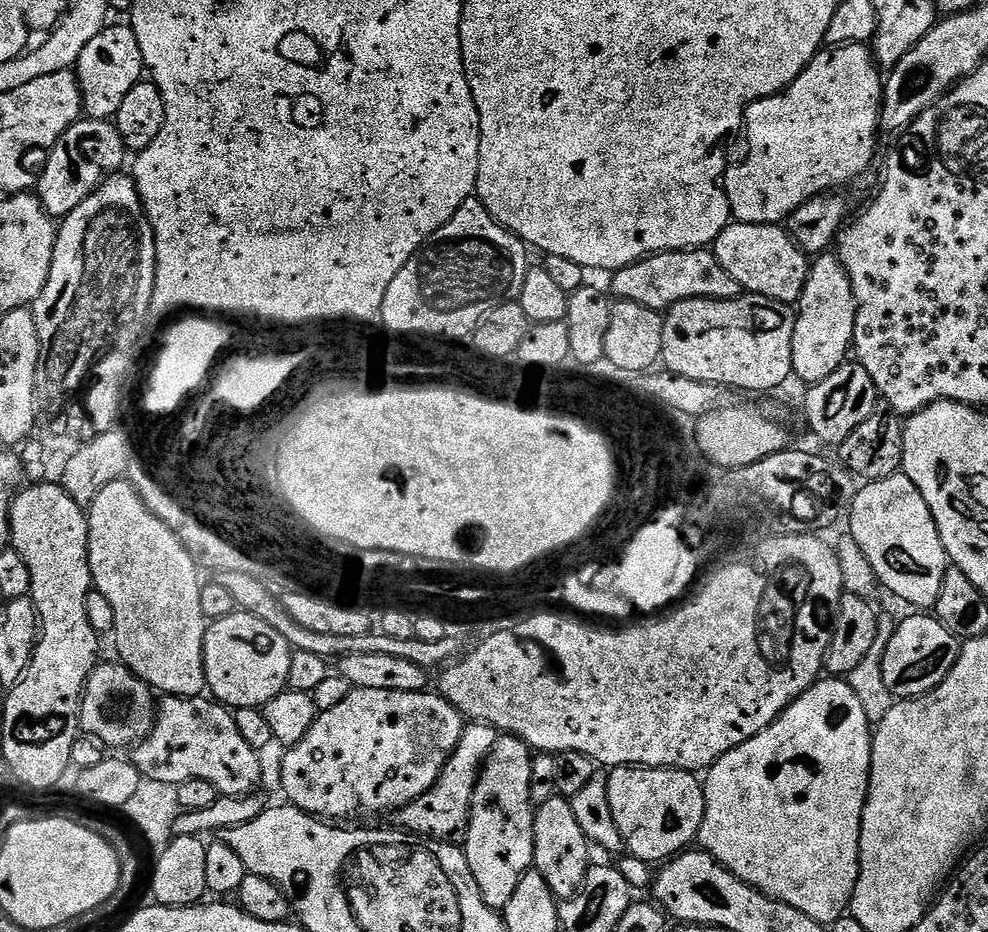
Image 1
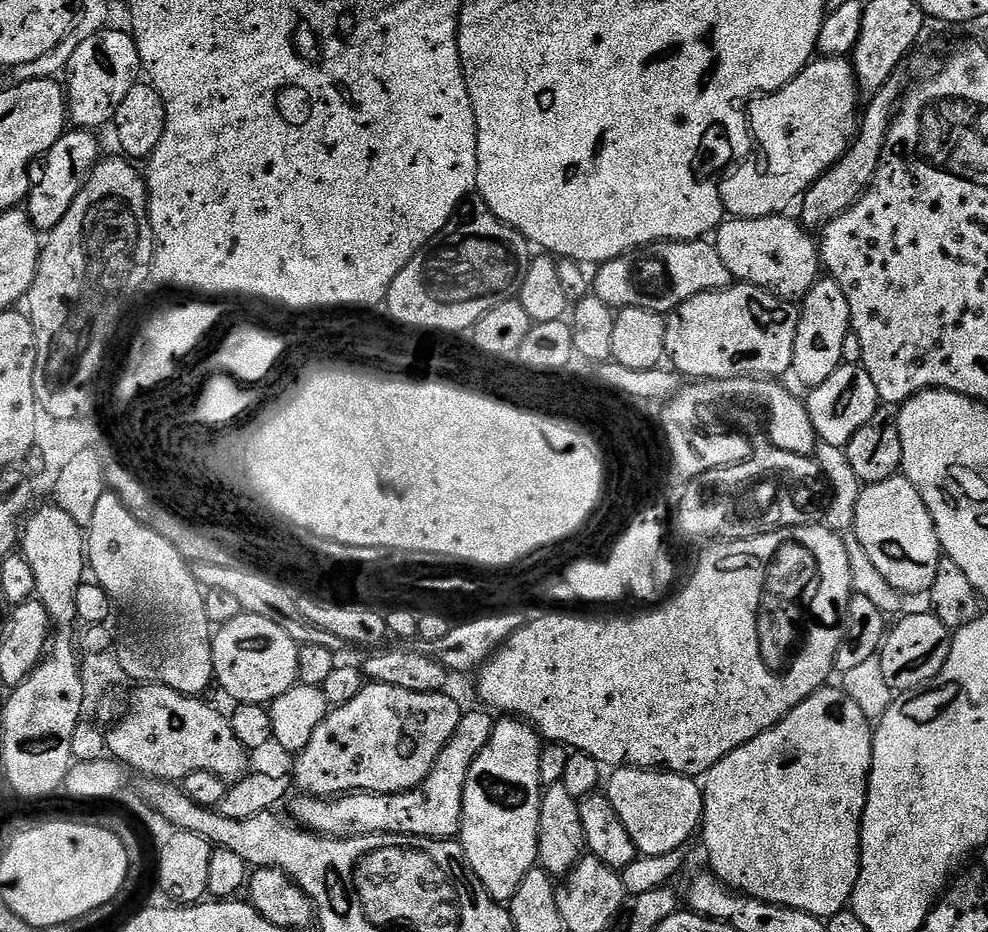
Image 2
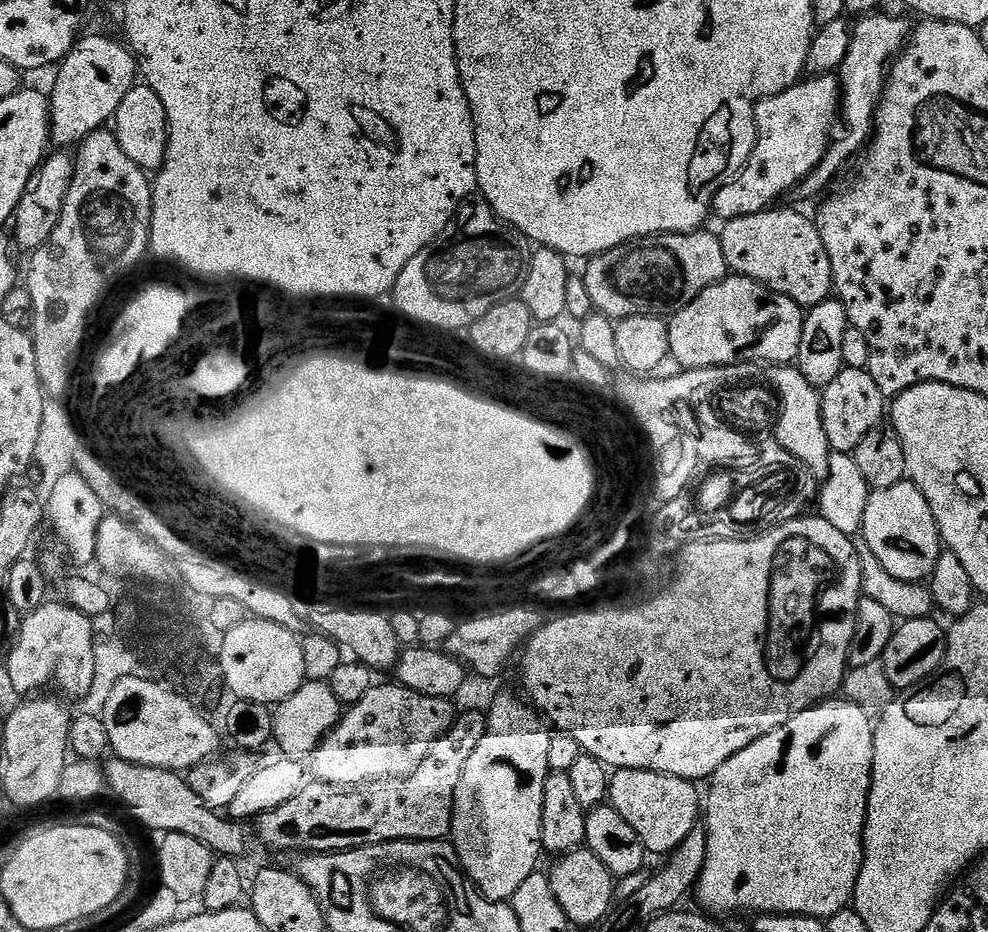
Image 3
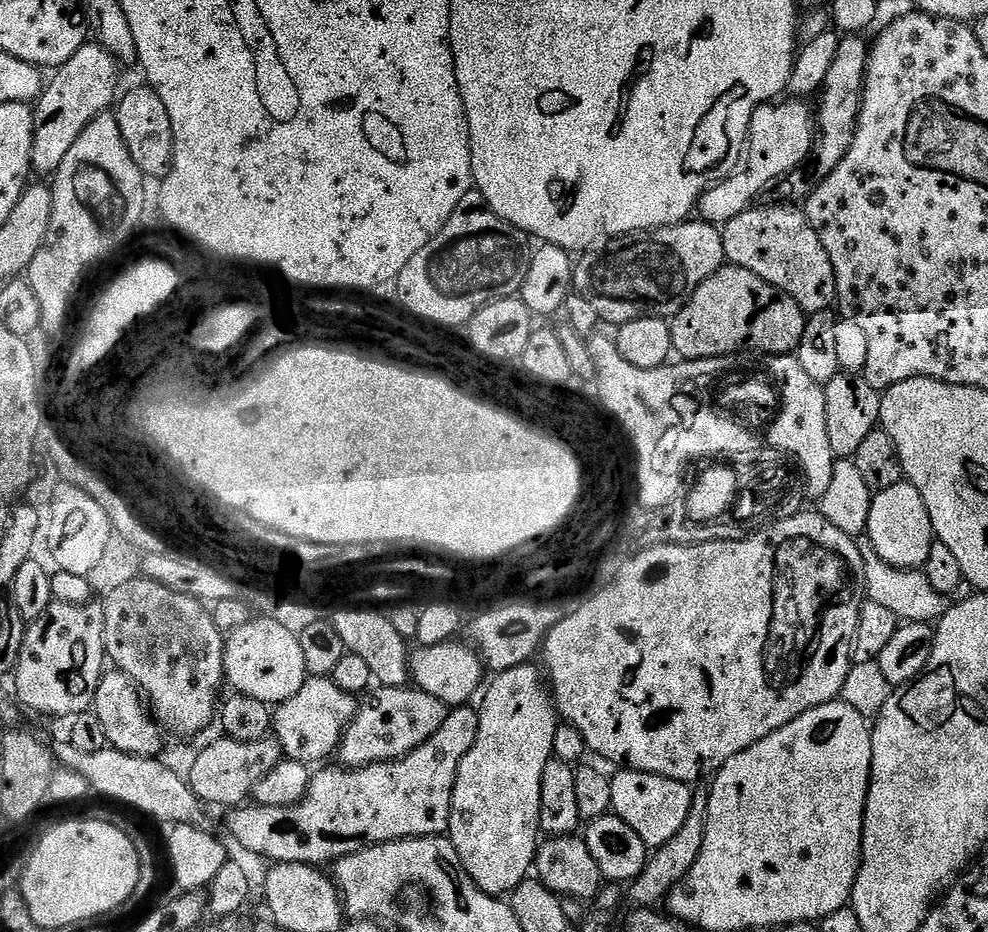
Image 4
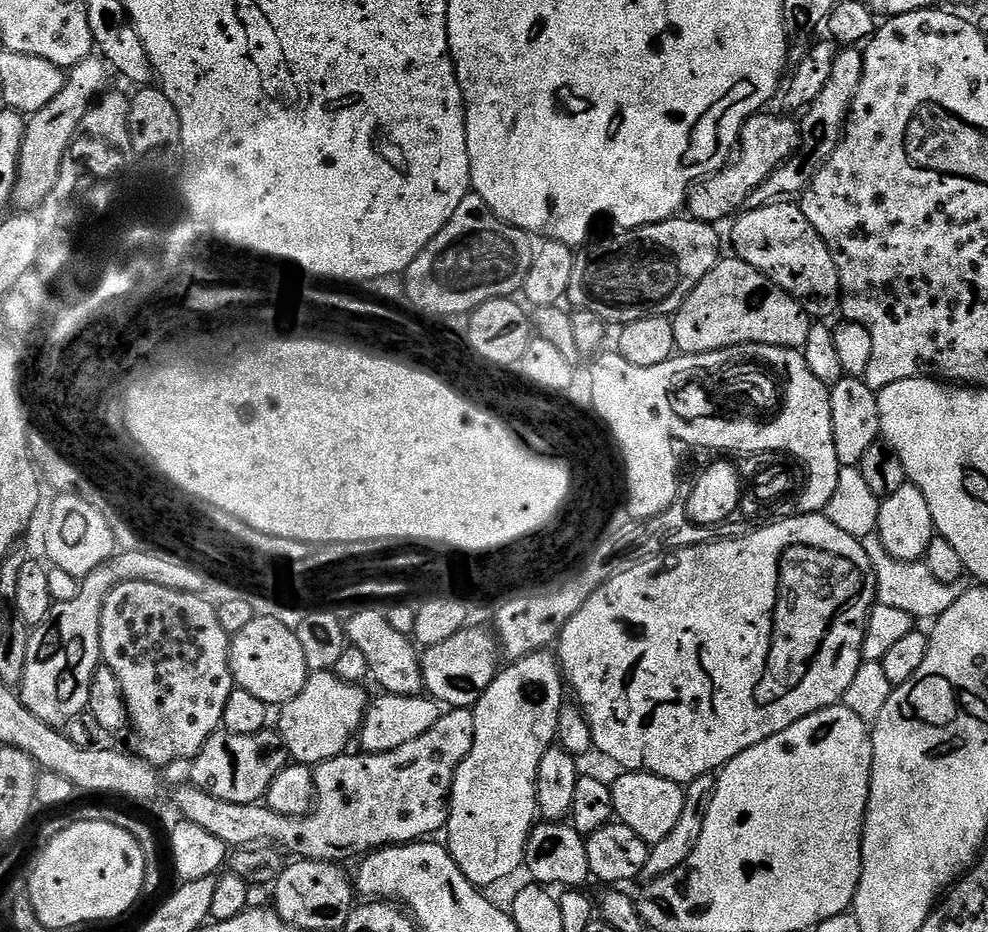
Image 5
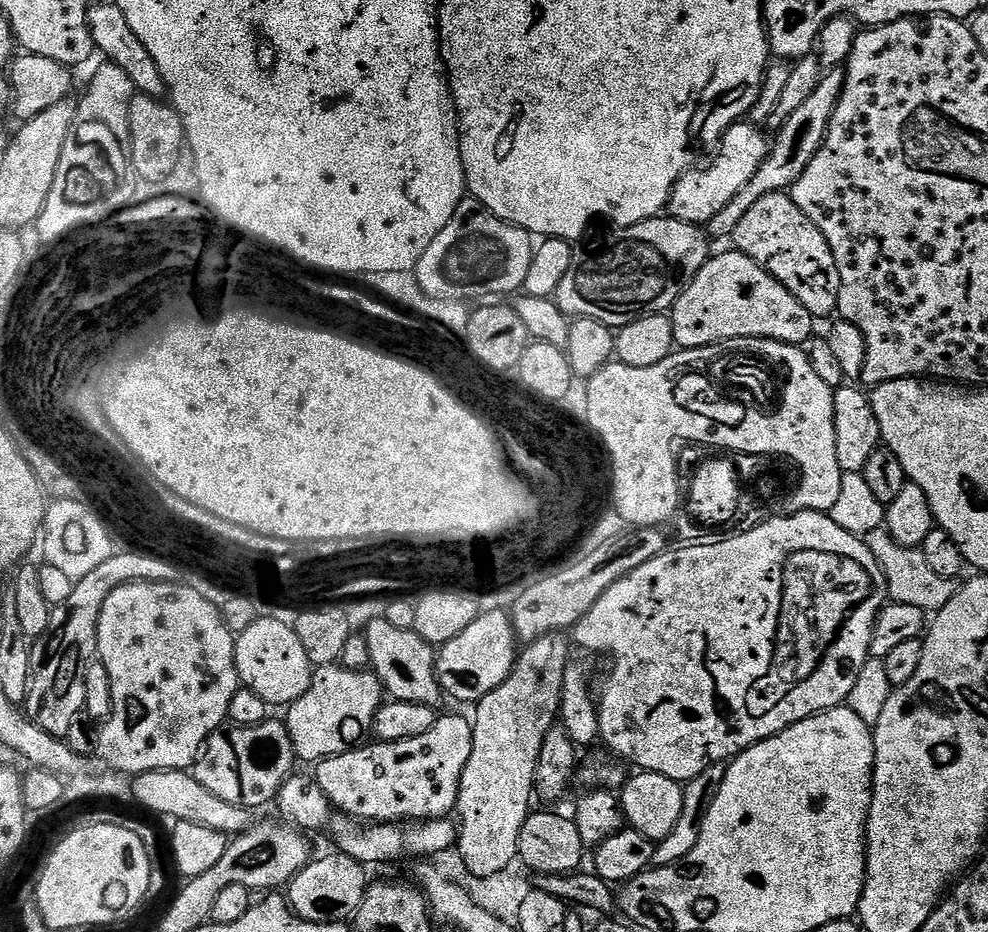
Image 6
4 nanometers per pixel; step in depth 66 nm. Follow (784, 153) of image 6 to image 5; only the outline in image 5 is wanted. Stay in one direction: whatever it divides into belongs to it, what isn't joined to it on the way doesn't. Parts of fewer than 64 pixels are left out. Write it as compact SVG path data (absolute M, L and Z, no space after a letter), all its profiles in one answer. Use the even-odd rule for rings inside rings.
M844 46L837 51L834 58L834 70L830 70L830 78L826 78L826 86L822 86L822 94L814 98L814 102L798 120L798 150L792 157L758 186L750 198L746 198L744 208L761 208L767 204L775 204L785 198L796 198L803 193L808 184L822 170L824 163L834 154L841 136L844 134L844 123L848 120L848 106L851 104L860 81L860 71L864 65L861 49L856 46Z

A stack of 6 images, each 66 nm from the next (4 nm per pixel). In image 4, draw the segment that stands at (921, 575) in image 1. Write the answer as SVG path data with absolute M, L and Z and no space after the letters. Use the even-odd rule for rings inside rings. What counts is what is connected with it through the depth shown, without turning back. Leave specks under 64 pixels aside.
M901 482L890 486L890 490L875 493L870 506L870 516L866 534L878 550L878 558L890 562L895 568L923 569L926 558L930 558L930 546L934 533L926 502L913 484Z

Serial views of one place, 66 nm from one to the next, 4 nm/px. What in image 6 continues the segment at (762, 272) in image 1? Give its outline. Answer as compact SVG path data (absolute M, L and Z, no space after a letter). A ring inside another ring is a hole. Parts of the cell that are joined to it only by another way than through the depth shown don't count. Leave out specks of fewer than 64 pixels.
M787 191L766 194L750 206L749 212L738 222L738 230L734 230L730 237L734 242L735 251L746 254L758 262L772 275L775 280L782 282L806 310L810 310L813 318L833 315L838 306L838 290L840 289L840 275L838 266L834 262L834 254L822 238L822 230L798 210L791 195Z

